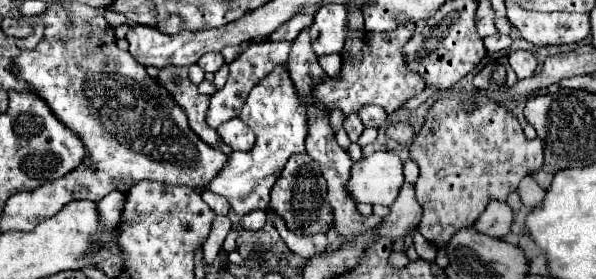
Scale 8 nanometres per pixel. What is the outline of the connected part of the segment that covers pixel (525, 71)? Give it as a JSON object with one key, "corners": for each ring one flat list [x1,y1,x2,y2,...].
{"corners":[[527,50,511,52,511,54,509,54,509,64,511,64,511,68,515,70,515,74,517,74,519,80,533,76,535,70,537,70,537,60,535,60,535,56,533,56,531,52,527,52]]}

